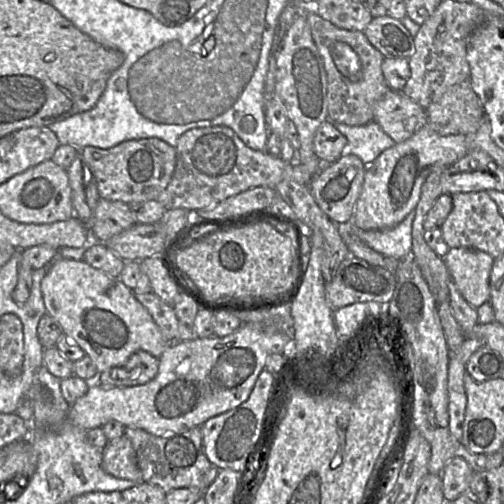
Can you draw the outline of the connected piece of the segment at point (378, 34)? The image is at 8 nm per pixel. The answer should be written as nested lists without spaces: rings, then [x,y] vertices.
[[[389,16],[375,17],[363,32],[384,58],[409,59],[414,52],[414,38],[398,19]]]

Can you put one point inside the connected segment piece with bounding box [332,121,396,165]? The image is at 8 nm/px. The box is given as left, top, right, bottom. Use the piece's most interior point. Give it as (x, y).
(368, 141)

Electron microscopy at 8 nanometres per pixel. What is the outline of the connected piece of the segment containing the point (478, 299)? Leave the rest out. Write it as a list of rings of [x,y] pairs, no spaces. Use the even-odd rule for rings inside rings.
[[[449,248],[443,257],[451,279],[462,297],[474,308],[490,299],[490,273],[494,258],[474,248]]]

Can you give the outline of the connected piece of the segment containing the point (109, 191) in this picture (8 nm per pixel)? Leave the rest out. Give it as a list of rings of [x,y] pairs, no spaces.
[[[158,138],[127,140],[108,149],[86,146],[80,153],[96,179],[99,196],[126,204],[156,200],[176,167],[176,148]]]

